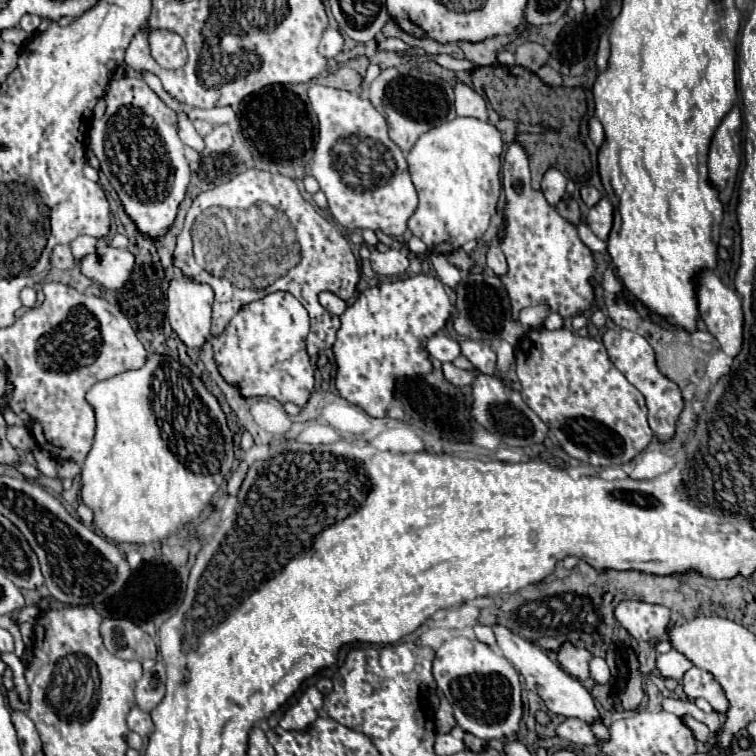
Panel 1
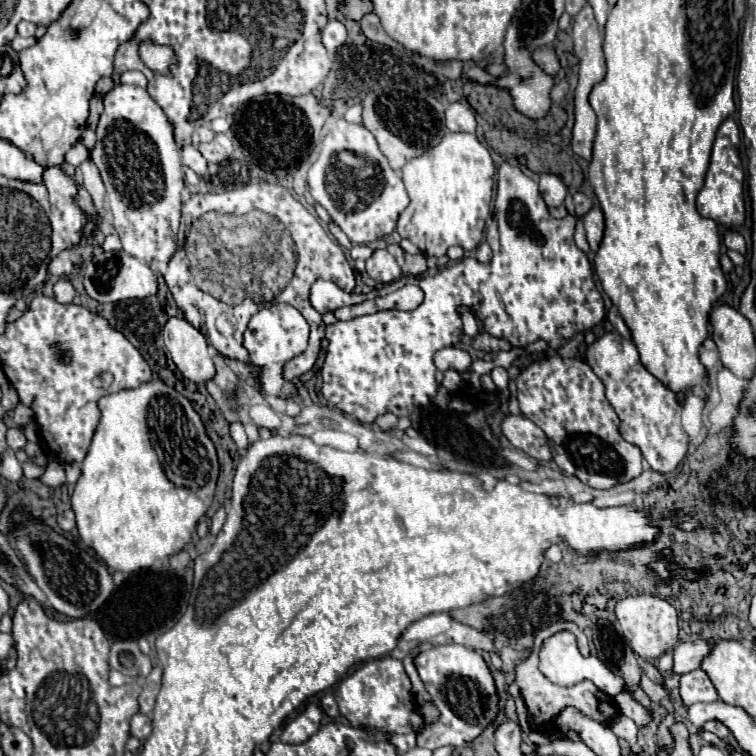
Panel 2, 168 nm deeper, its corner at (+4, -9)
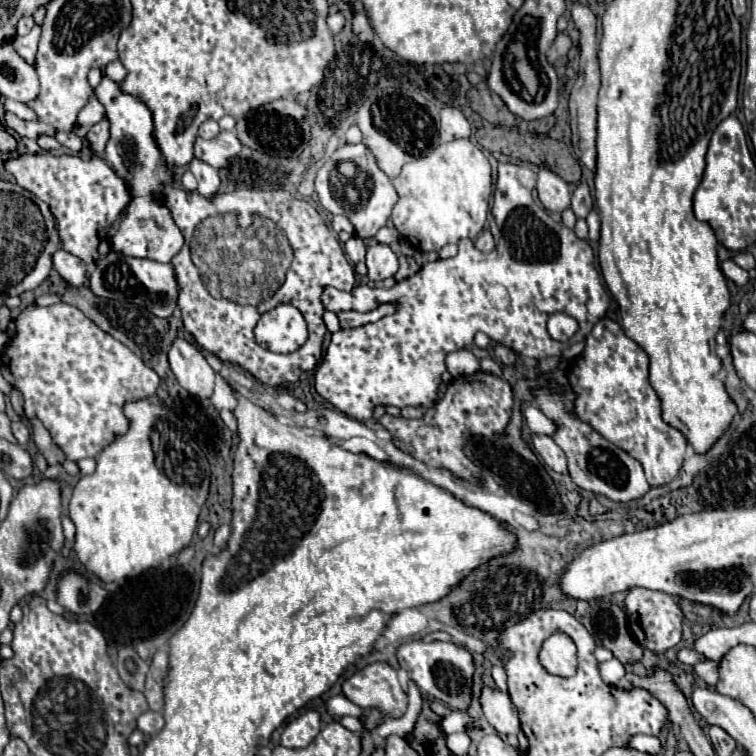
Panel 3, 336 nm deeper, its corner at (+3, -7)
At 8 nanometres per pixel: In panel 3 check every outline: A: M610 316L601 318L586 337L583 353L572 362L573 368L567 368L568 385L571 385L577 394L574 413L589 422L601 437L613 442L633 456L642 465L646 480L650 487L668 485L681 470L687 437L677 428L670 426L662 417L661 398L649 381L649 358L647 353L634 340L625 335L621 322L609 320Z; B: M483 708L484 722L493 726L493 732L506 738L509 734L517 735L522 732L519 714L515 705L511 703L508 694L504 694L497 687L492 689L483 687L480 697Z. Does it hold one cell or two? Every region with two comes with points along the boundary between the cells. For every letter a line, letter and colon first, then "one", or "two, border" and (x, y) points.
A: one
B: one

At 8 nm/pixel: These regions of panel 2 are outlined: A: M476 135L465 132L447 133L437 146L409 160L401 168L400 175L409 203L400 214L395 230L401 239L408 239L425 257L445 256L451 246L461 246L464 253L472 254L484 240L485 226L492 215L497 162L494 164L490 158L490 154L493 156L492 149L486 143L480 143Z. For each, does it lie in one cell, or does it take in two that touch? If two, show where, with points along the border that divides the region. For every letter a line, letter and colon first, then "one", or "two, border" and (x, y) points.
A: one

